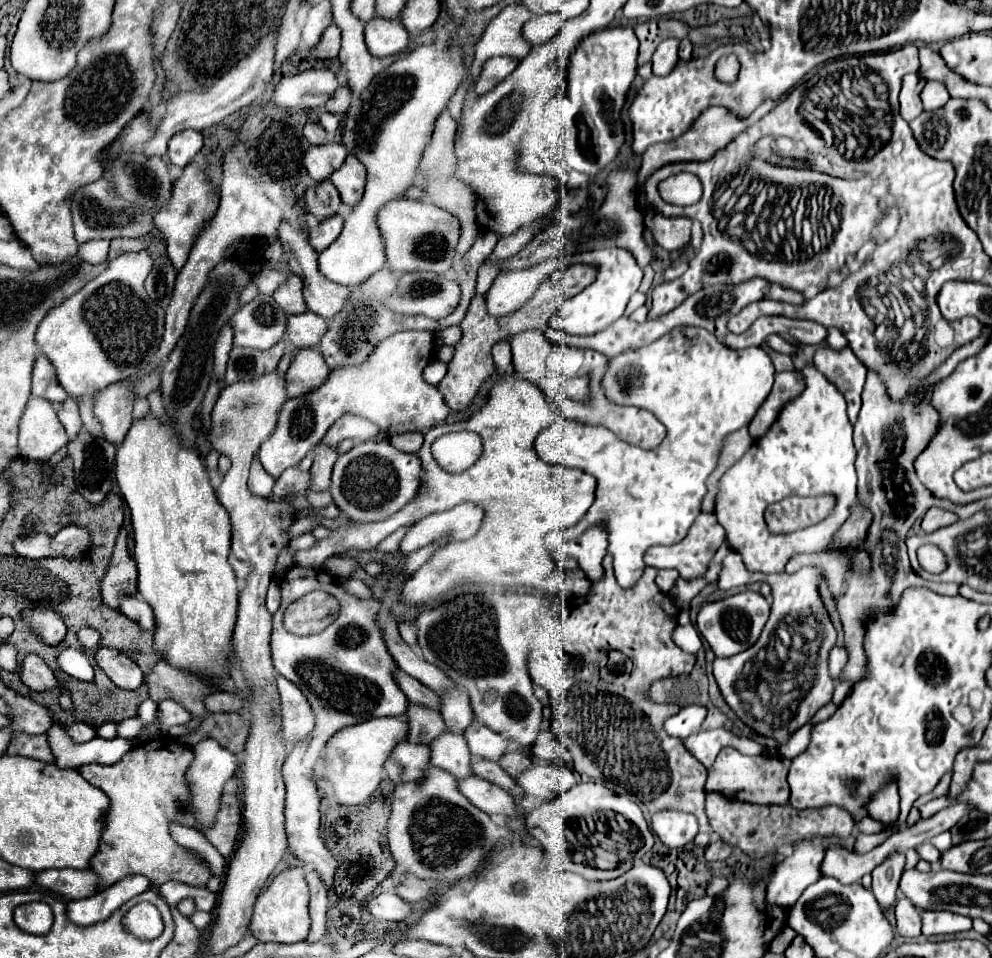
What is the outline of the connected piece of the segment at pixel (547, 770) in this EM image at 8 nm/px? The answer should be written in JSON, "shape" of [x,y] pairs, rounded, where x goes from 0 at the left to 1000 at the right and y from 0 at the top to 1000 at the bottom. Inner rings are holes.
{"shape":[[[538,797],[520,810],[520,818],[528,825],[528,829],[554,835],[579,820],[581,812],[577,804],[567,797]]]}

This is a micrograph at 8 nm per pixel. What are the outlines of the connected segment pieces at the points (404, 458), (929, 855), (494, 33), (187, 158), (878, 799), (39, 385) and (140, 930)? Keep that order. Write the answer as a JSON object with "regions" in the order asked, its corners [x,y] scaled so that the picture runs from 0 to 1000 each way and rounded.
{"regions":[[[[365,461],[353,472],[343,474],[337,493],[333,516],[345,539],[355,545],[389,543],[411,526],[423,507],[423,478],[419,474],[401,472],[393,461]]],[[[933,879],[931,883],[925,883],[925,885],[923,885],[923,889],[927,891],[927,896],[929,896],[929,898],[933,898],[933,900],[938,900],[938,902],[948,900],[948,894],[950,894],[950,891],[948,891],[948,889],[938,881],[938,879]]],[[[526,4],[510,6],[490,29],[486,42],[480,46],[478,64],[473,72],[477,88],[484,79],[488,65],[497,58],[516,58],[528,63],[534,46],[526,40],[526,27],[536,15]]],[[[183,136],[169,148],[169,165],[173,171],[185,175],[204,154],[204,140],[198,136]]],[[[895,816],[891,823],[887,823],[885,827],[879,829],[877,837],[873,839],[873,848],[877,854],[885,856],[885,858],[891,858],[891,860],[897,860],[897,858],[903,858],[905,854],[905,820],[903,816]]],[[[40,372],[36,376],[34,388],[32,388],[32,413],[46,415],[52,422],[60,422],[60,420],[65,420],[65,415],[69,415],[69,411],[65,409],[65,405],[60,403],[60,399],[56,395],[52,380],[48,380],[48,376],[44,372]]],[[[137,944],[123,962],[125,971],[141,981],[155,981],[161,977],[161,973],[165,971],[163,965],[163,956],[157,950],[157,946],[153,944]]]]}

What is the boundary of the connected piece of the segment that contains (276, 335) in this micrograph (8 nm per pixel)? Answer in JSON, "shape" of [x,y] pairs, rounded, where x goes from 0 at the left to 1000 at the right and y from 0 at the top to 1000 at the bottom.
{"shape":[[[260,307],[232,336],[236,340],[236,361],[270,365],[286,353],[290,330],[272,307]]]}

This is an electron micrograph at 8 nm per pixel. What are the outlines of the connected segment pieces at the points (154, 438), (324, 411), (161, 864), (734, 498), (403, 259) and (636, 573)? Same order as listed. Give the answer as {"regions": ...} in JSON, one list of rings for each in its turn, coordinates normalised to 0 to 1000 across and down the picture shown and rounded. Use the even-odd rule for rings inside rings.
{"regions":[[[[153,432],[139,438],[117,468],[117,501],[131,530],[135,551],[135,585],[139,593],[139,620],[155,637],[155,681],[171,695],[204,708],[216,722],[244,727],[232,708],[234,662],[240,639],[240,612],[230,591],[232,541],[222,528],[206,482],[200,472],[185,470],[171,445],[163,445]]],[[[399,347],[381,357],[365,380],[337,384],[327,403],[321,403],[308,413],[290,415],[282,426],[276,451],[260,470],[266,491],[280,499],[288,489],[298,486],[349,430],[371,436],[385,449],[395,449],[391,453],[429,449],[446,443],[454,428],[440,403],[429,401],[425,395],[425,386],[438,376],[438,370],[440,365],[435,347]]],[[[157,768],[145,777],[137,777],[117,797],[85,797],[79,806],[111,833],[107,862],[103,866],[99,889],[91,898],[91,908],[99,914],[99,925],[111,925],[125,914],[143,912],[155,927],[169,919],[190,925],[208,925],[212,916],[210,904],[196,898],[194,889],[179,883],[169,868],[169,858],[198,862],[196,846],[190,833],[185,808],[196,787],[173,768]]],[[[808,384],[808,392],[813,405],[786,428],[776,449],[764,457],[760,466],[750,474],[750,478],[746,478],[726,499],[720,539],[732,553],[736,570],[748,580],[752,595],[770,599],[790,597],[790,591],[802,578],[823,576],[825,570],[831,570],[845,553],[845,549],[855,541],[839,559],[833,574],[857,574],[857,593],[863,599],[875,599],[879,591],[877,578],[871,572],[871,564],[875,562],[881,539],[871,526],[863,524],[865,499],[861,482],[864,472],[859,463],[859,443],[853,434],[853,418],[847,407],[843,407],[843,403],[839,403],[839,399],[835,399],[823,384]],[[829,516],[839,516],[843,520],[843,528],[827,547],[792,559],[778,559],[768,541],[768,534],[778,524],[794,518]]],[[[393,209],[379,223],[381,240],[385,246],[389,278],[395,284],[440,284],[448,286],[456,278],[458,259],[464,246],[462,228],[435,211],[425,209]]],[[[683,340],[681,344],[669,349],[653,361],[635,363],[625,372],[617,374],[607,395],[607,405],[613,420],[621,424],[649,426],[663,434],[663,438],[667,438],[673,453],[671,459],[663,466],[663,470],[648,470],[637,466],[621,456],[617,449],[611,449],[609,445],[595,445],[581,438],[563,438],[544,451],[538,466],[548,482],[565,484],[571,489],[585,489],[603,499],[601,520],[599,526],[593,530],[591,539],[585,543],[585,555],[589,555],[593,549],[605,543],[613,543],[613,576],[619,582],[619,599],[625,612],[633,614],[645,605],[651,593],[649,576],[655,570],[677,570],[694,557],[694,551],[706,537],[706,522],[712,516],[710,503],[722,486],[722,476],[728,466],[728,457],[756,443],[764,424],[776,411],[778,399],[780,382],[770,363],[740,365],[724,357],[722,351],[710,342]]]]}

